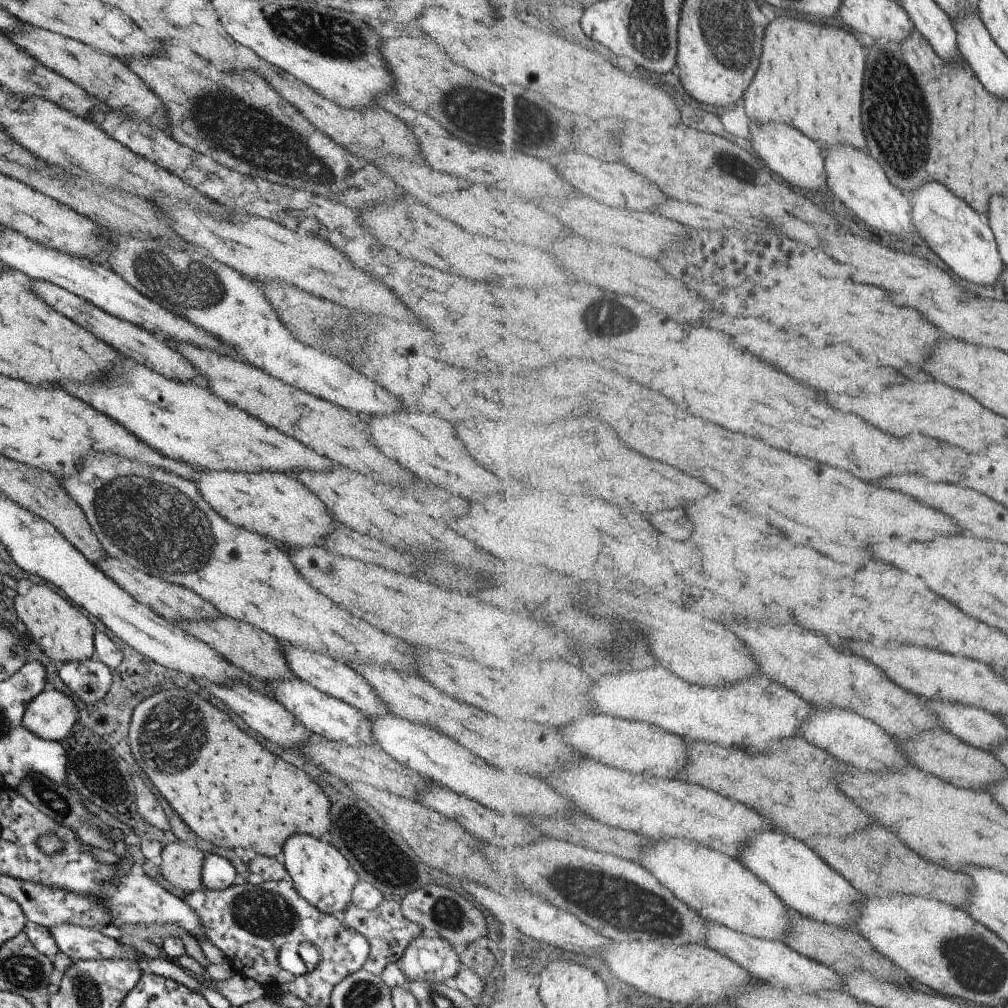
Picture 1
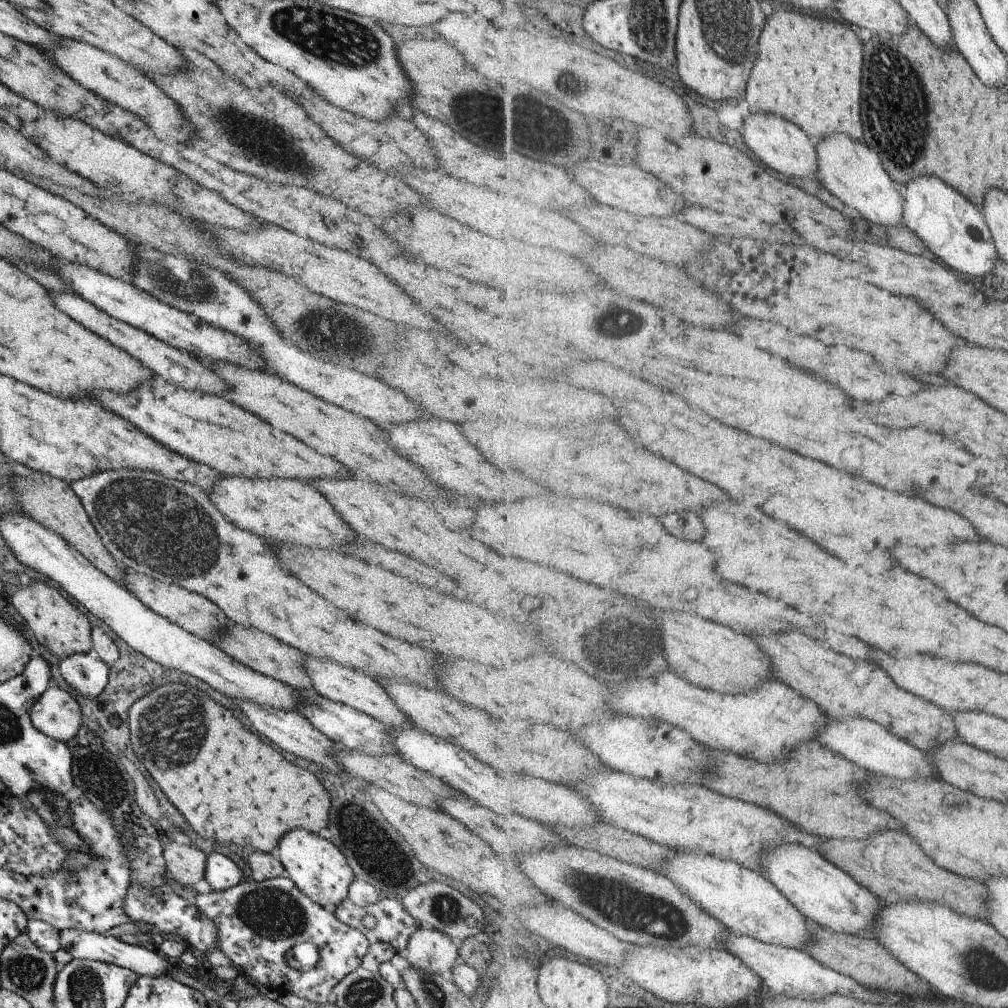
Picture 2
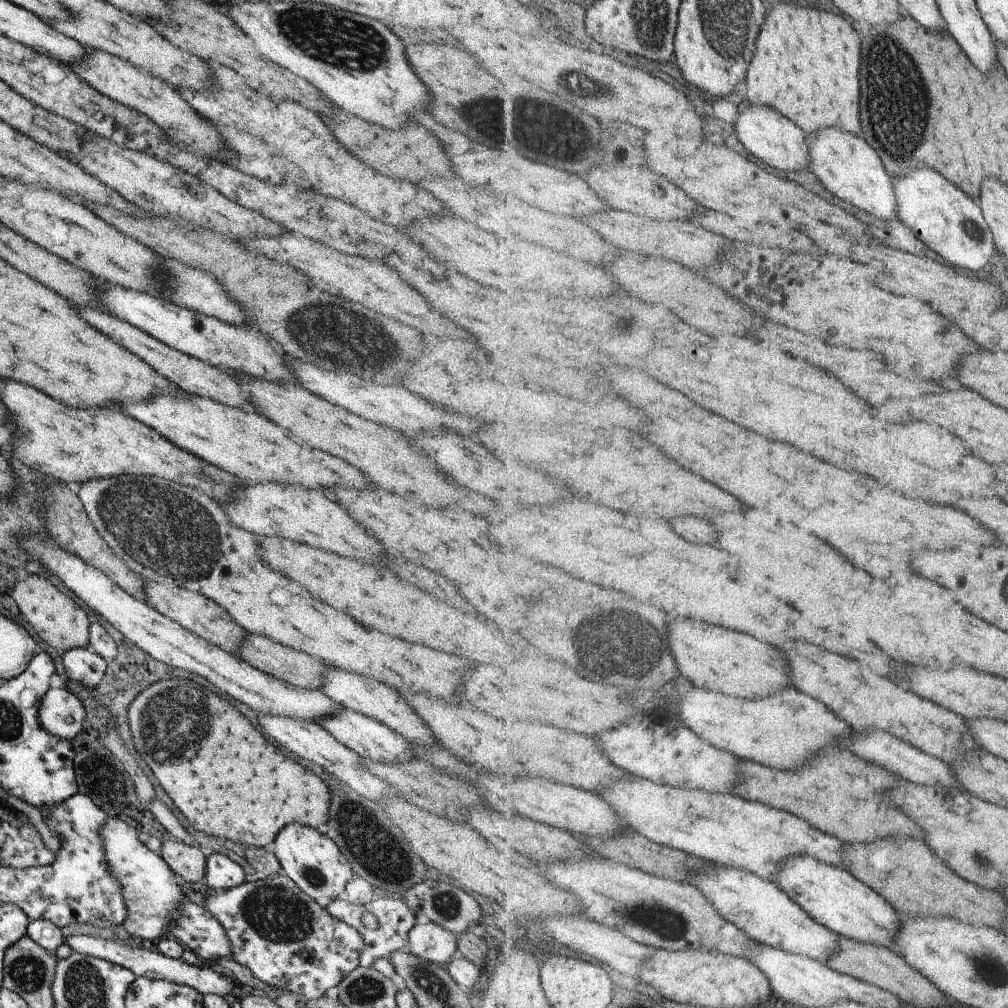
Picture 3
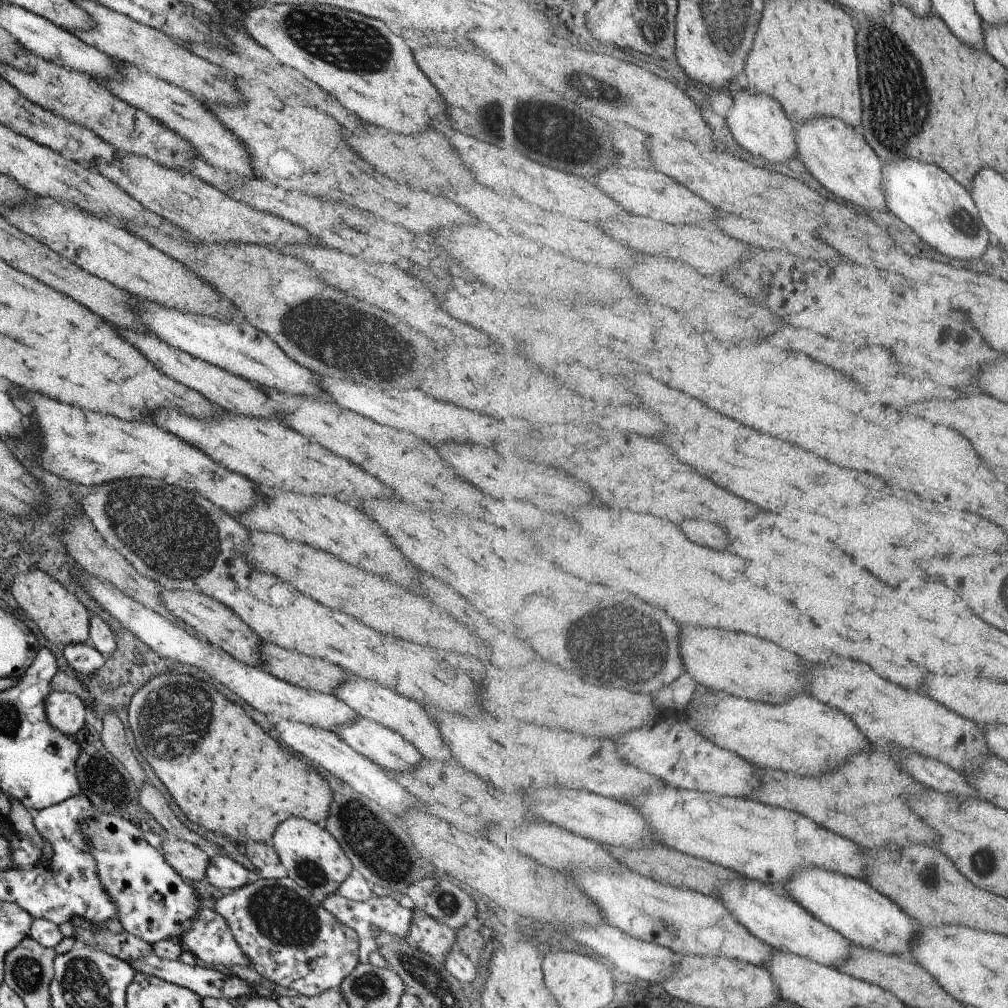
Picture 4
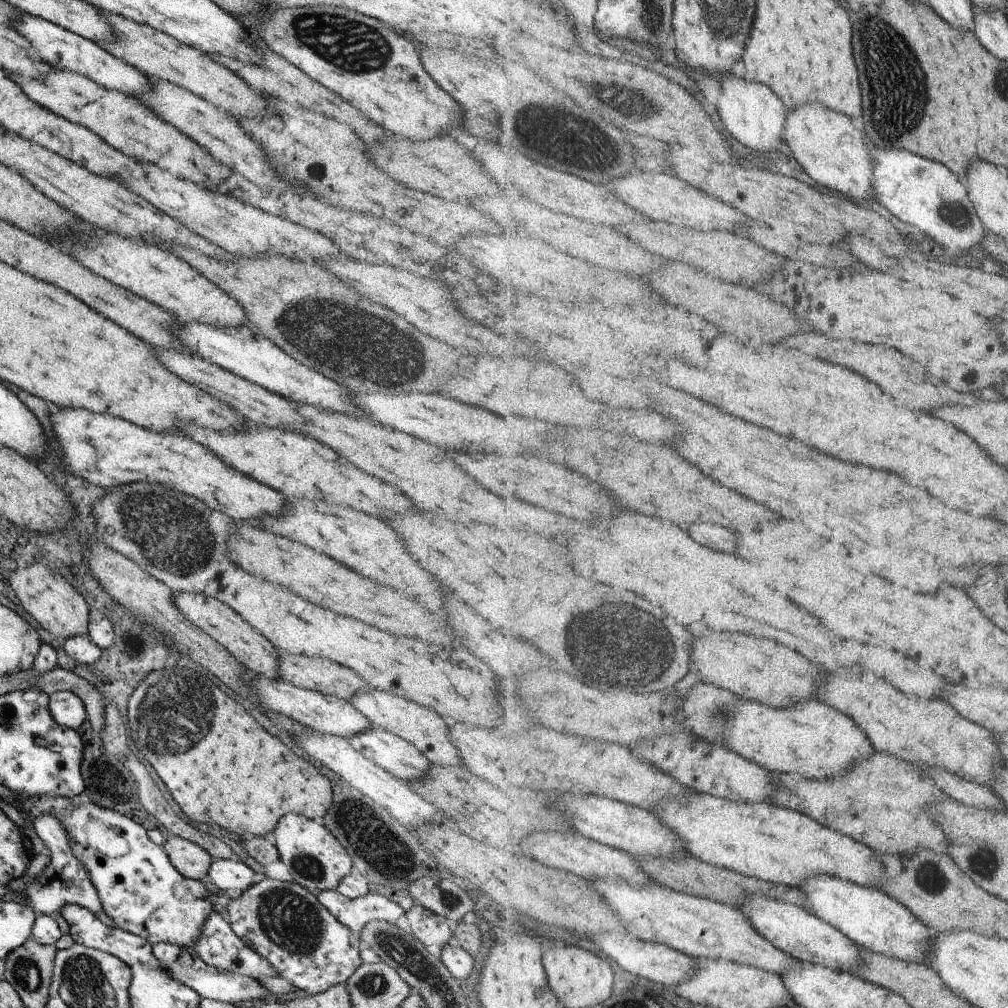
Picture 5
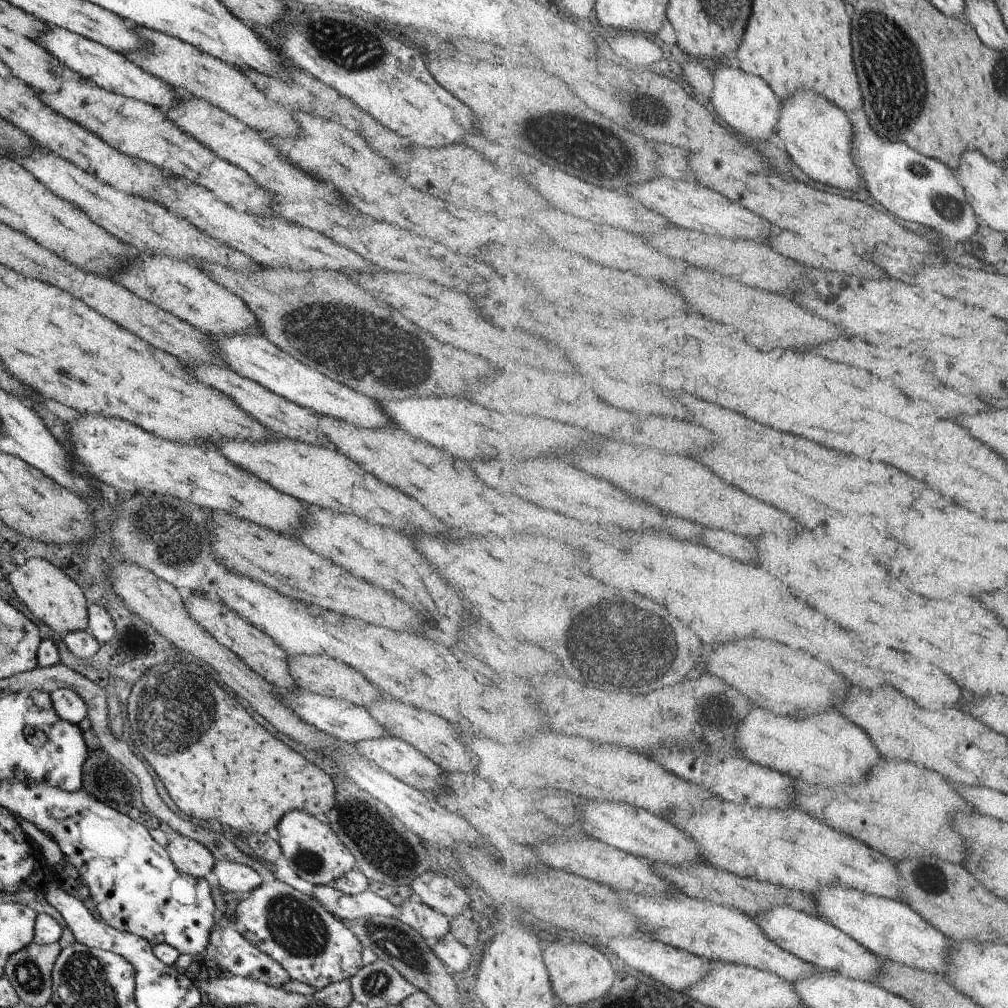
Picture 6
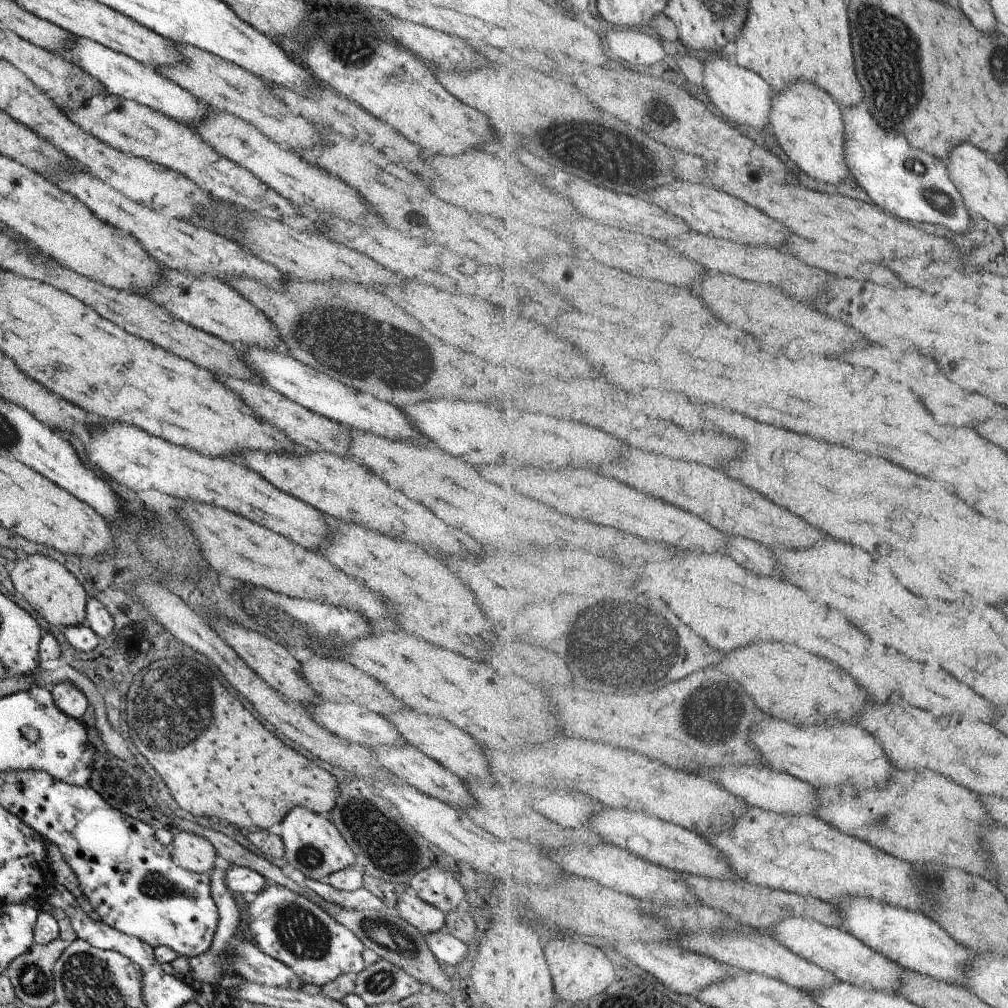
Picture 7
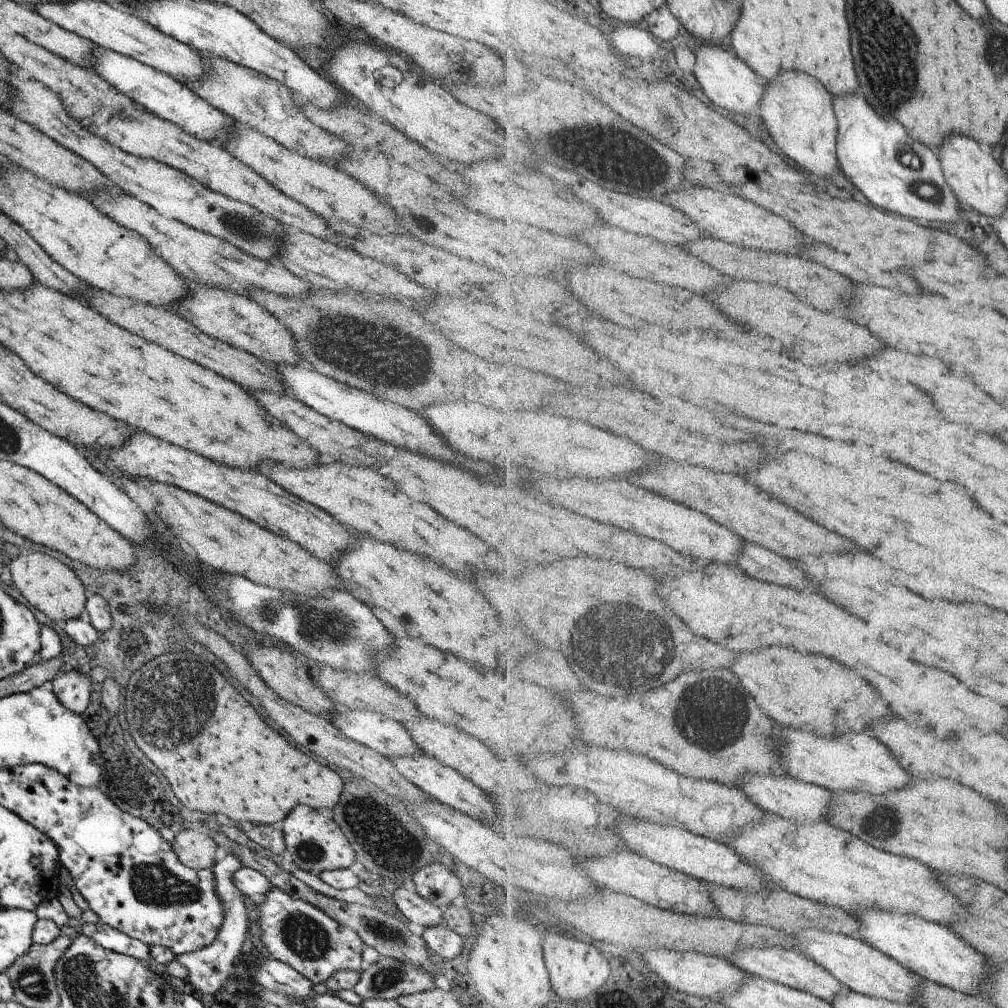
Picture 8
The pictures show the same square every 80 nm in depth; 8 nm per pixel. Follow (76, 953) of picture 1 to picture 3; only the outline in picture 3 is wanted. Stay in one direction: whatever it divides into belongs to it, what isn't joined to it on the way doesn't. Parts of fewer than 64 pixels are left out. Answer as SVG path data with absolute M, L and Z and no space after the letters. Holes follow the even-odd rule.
M71 935L65 938L63 944L67 945L71 952L77 952L77 954L83 954L83 956L91 956L91 958L99 958L111 962L111 964L121 966L129 970L136 978L142 977L148 980L160 979L167 980L167 982L175 982L175 984L183 984L197 990L202 996L205 994L215 994L216 996L229 999L243 992L233 978L217 974L212 968L190 966L182 962L181 959L171 959L162 956L159 952L151 952L141 947L122 944L116 938L107 940L97 935Z

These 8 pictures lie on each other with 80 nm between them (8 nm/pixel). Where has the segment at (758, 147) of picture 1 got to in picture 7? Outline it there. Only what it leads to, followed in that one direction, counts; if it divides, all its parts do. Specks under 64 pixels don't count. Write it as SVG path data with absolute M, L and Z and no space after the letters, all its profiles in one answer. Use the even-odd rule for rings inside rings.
M709 52L703 62L703 87L708 97L719 107L723 116L731 122L738 122L751 127L769 128L773 104L773 90L763 80L762 75L741 66L733 56L724 52Z

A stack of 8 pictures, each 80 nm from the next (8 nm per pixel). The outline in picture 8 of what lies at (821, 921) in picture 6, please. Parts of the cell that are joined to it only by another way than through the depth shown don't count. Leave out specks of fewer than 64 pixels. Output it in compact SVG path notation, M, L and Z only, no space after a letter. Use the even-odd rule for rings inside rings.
M803 929L799 934L795 933L795 936L798 940L797 949L823 965L845 988L894 1003L917 1004L916 999L923 990L923 978L869 943L859 938L819 929Z

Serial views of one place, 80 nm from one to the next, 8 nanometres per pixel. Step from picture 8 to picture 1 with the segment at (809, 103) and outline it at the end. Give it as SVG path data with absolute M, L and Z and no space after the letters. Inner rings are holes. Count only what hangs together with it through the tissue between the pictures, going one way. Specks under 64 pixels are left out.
M835 144L825 152L827 176L829 176L828 193L841 204L845 204L855 218L867 222L874 230L879 230L900 239L911 238L919 230L913 224L913 206L910 195L893 186L881 164L869 154L851 144Z

